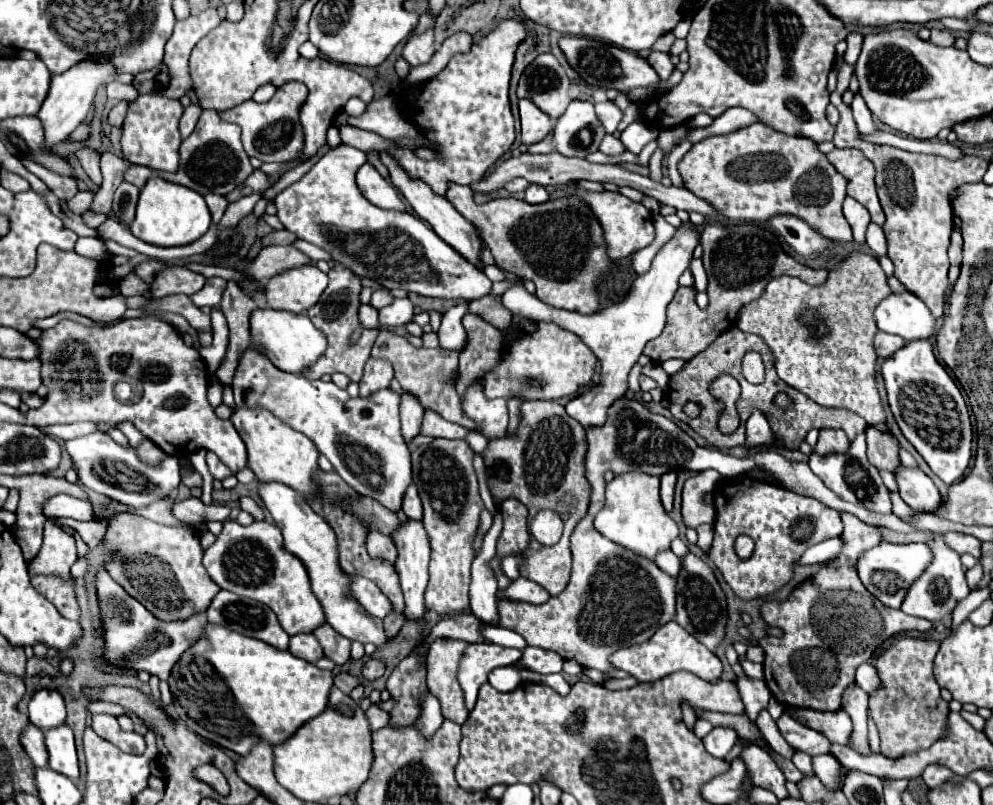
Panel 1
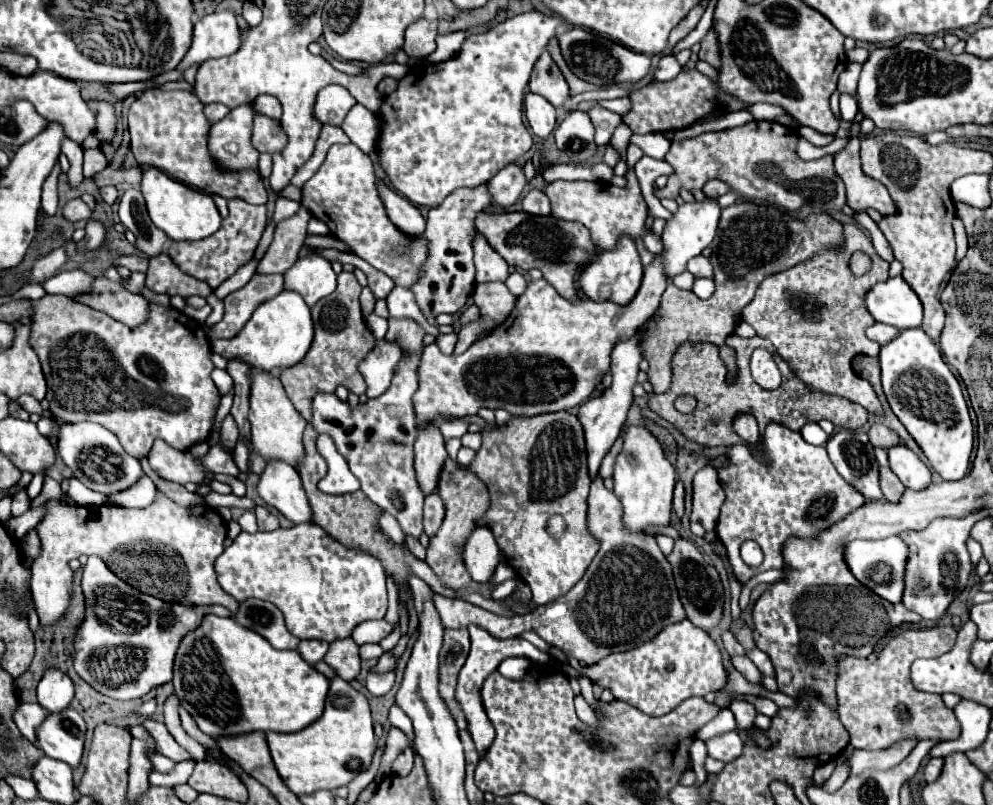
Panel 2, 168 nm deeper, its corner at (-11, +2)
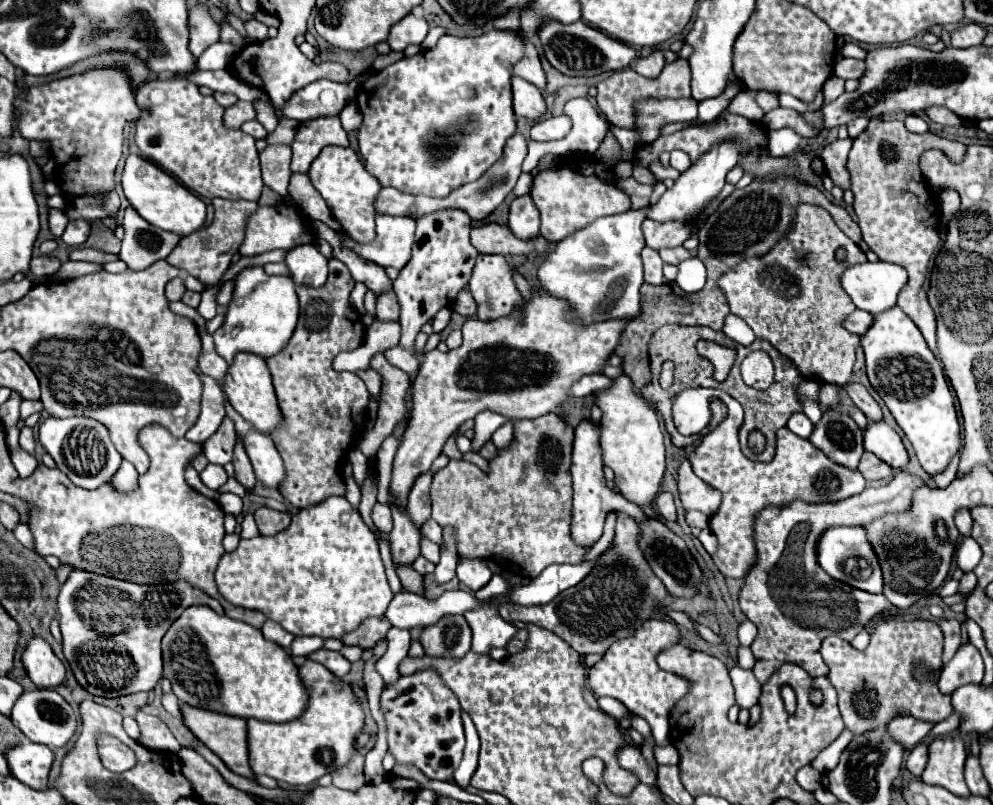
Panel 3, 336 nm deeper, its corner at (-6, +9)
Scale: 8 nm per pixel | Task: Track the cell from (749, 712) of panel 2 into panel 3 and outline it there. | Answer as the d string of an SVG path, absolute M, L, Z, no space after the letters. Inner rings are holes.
M736 665L736 667L730 669L730 679L732 679L734 691L736 691L736 705L742 707L742 709L754 707L760 699L760 691L762 691L754 673L746 671L746 669L740 669Z

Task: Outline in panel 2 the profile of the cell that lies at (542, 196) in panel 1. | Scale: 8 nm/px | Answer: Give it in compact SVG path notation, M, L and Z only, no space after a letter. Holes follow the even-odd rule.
M531 190L523 198L521 204L523 204L523 212L525 214L531 214L531 216L549 216L551 214L549 198L541 190Z

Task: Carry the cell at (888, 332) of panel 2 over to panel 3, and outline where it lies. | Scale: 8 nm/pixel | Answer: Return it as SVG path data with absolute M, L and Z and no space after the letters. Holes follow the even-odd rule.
M856 309L852 315L846 317L844 321L844 327L850 331L850 333L858 333L858 335L864 335L874 323L874 315L872 313L866 313L866 311L860 311Z

